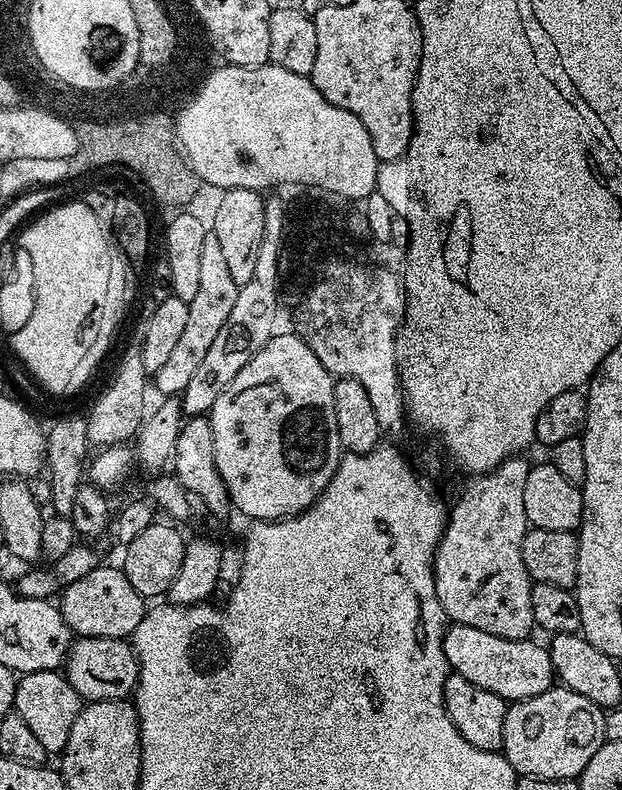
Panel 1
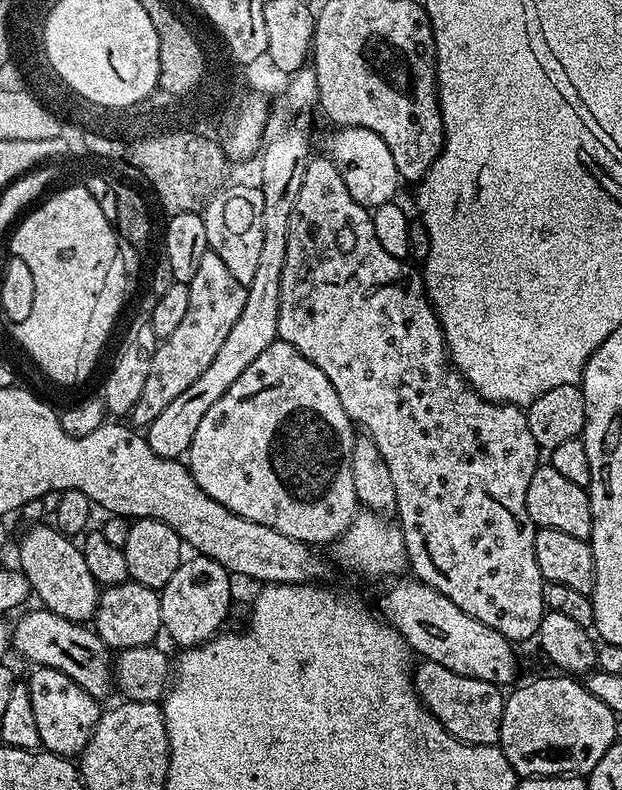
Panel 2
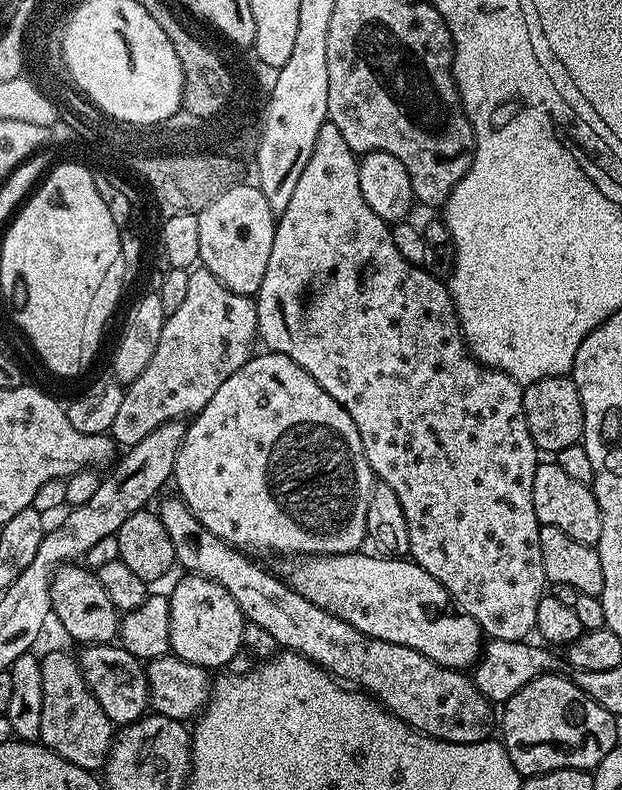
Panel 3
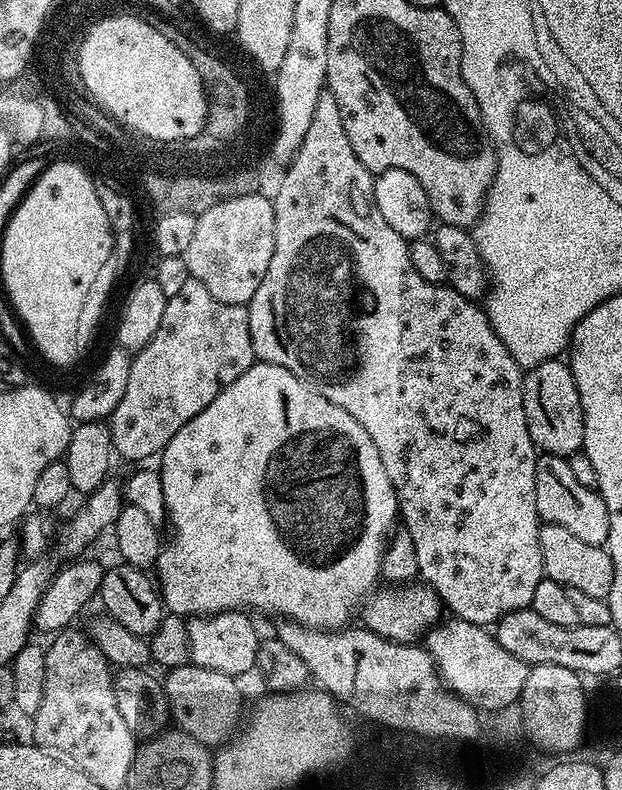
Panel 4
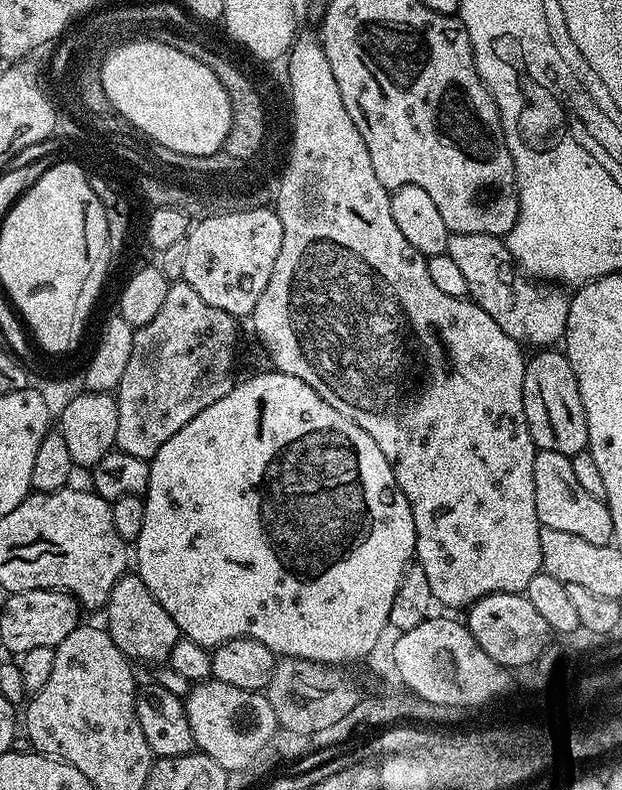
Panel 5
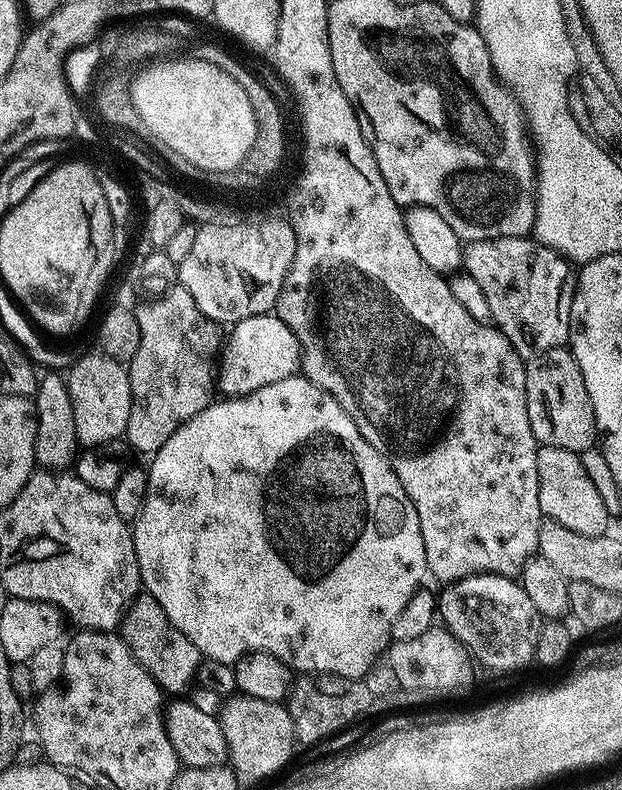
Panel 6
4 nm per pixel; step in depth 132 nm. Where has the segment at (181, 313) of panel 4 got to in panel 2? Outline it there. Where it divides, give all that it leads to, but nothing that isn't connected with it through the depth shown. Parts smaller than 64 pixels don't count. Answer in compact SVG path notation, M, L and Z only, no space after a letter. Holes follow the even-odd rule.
M207 250L194 278L187 284L190 290L190 303L182 322L178 327L157 343L154 350L154 362L150 362L150 375L146 377L146 386L142 386L142 394L138 402L134 402L130 413L131 427L137 430L147 429L150 422L178 398L206 371L206 366L214 362L226 334L230 334L234 322L238 322L238 314L242 314L242 306L246 306L247 287L230 274L229 268L214 254Z

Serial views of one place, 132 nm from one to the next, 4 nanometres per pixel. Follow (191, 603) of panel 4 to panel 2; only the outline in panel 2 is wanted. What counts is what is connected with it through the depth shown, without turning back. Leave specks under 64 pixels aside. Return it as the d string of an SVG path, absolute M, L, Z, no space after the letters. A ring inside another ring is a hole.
M277 338L242 370L234 386L206 410L194 442L188 447L186 463L194 482L214 502L226 506L226 510L250 522L262 522L262 526L270 526L278 534L286 534L286 538L301 540L306 545L331 545L348 529L358 511L354 465L350 459L356 438L353 422L346 410L342 410L330 378L314 362L302 358L294 346Z

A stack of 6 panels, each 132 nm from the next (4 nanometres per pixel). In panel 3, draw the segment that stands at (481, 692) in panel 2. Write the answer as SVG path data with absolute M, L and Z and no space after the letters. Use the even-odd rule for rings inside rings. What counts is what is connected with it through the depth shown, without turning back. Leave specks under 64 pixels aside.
M179 494L171 495L168 497L165 495L155 505L154 511L162 522L163 528L166 529L170 543L174 546L176 564L184 567L185 573L210 578L210 582L218 582L218 586L226 589L230 598L238 602L238 610L242 610L245 621L262 626L271 635L276 646L313 660L319 668L329 672L333 678L353 689L368 693L369 696L379 700L389 712L393 712L399 720L406 722L417 732L432 736L435 740L445 740L451 744L473 744L487 740L493 735L494 705L491 700L481 694L471 675L455 668L442 666L426 658L426 654L418 654L418 650L410 650L410 646L402 646L362 634L354 626L342 622L342 618L331 616L326 610L314 606L314 602L302 598L302 594L298 594L298 590L294 590L286 581L281 580L275 571L267 572L262 565L255 564L251 560L251 555L245 554L241 549L233 548L222 538L210 534L210 530L206 530L206 526L202 526L202 522L194 518L184 499Z

